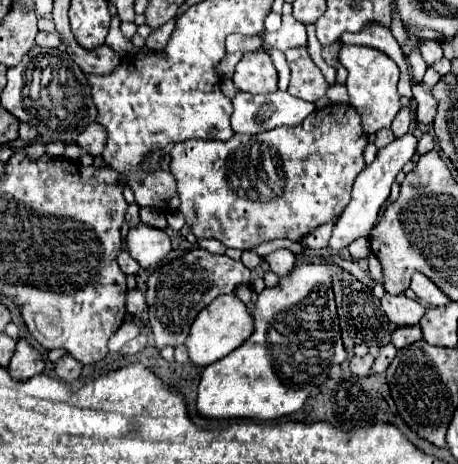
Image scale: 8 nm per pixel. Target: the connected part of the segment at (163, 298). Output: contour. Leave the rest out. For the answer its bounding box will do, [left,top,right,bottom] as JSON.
[146,247,250,349]

